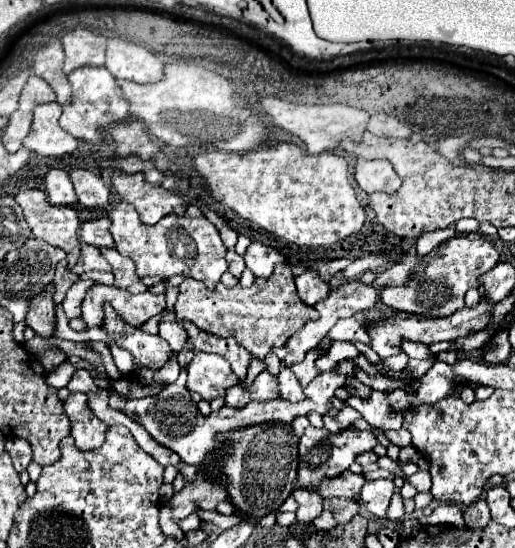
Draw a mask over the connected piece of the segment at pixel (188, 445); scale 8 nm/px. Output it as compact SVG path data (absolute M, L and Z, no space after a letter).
M183 369L179 379L171 385L167 385L157 397L141 397L141 399L123 399L115 389L109 391L109 407L123 411L127 417L135 419L137 423L143 425L163 425L163 447L173 449L181 461L189 465L201 465L209 453L213 453L217 445L217 435L219 433L231 433L233 429L245 429L245 425L261 425L263 421L285 421L291 423L299 415L307 415L309 411L317 411L321 415L327 413L327 407L321 407L313 403L311 399L305 399L301 403L289 403L281 399L273 401L251 401L245 407L227 407L223 405L217 413L213 411L209 417L203 417L197 409L197 403L191 399L191 393L185 385L187 381L187 371Z

